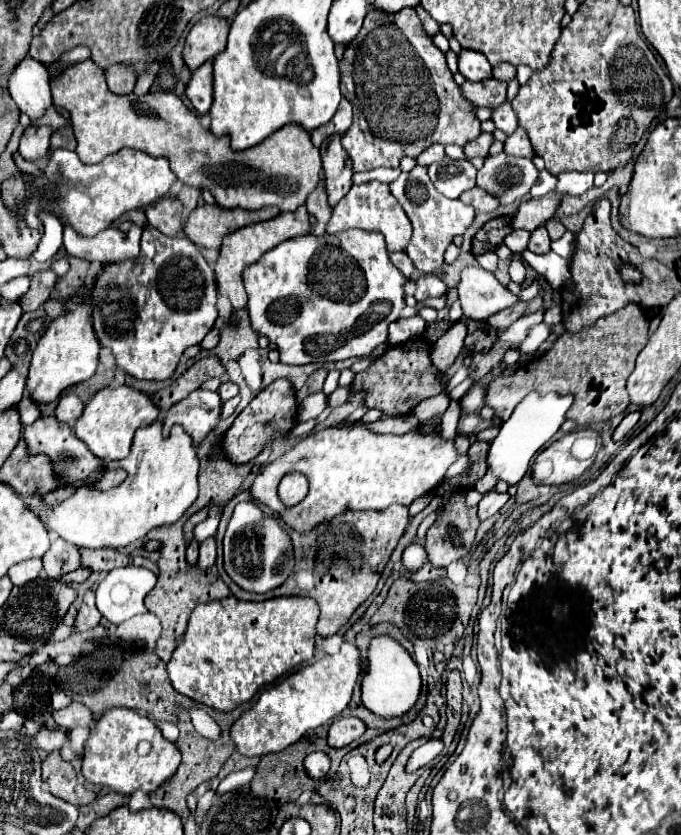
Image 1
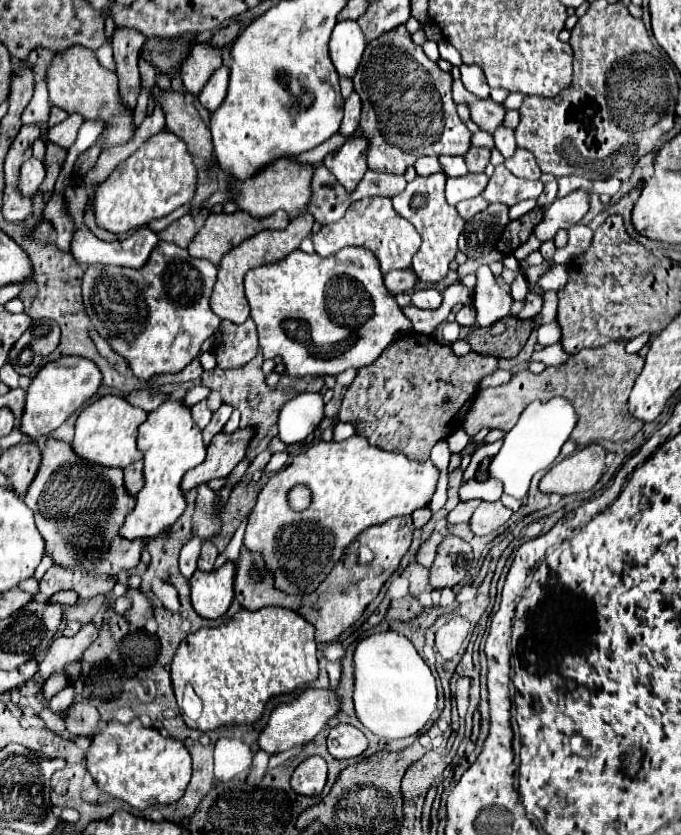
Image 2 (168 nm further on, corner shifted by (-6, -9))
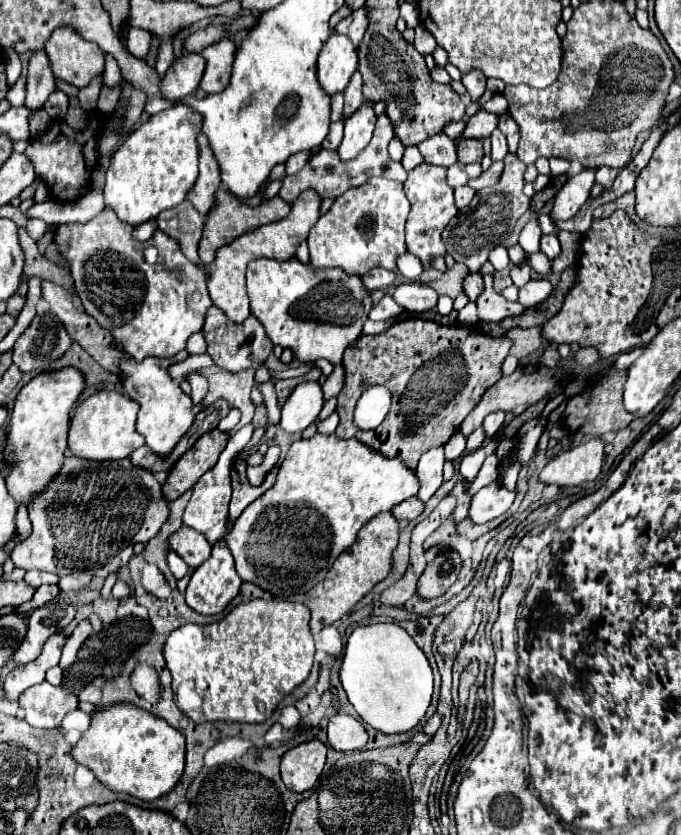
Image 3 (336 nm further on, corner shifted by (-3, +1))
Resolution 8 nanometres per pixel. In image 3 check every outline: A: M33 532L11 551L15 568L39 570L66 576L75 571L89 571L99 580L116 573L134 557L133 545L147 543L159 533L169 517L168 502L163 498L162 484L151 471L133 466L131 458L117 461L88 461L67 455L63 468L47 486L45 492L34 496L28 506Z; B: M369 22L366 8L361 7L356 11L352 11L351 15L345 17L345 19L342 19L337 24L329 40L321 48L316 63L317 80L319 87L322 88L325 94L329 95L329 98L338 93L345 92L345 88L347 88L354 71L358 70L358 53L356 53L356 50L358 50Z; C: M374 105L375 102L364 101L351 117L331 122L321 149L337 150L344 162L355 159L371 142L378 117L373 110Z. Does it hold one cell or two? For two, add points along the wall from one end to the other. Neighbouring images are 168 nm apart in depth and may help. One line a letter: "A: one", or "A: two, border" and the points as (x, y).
A: one
B: two, border (333, 30), (335, 33), (344, 34), (353, 44), (355, 50)
C: two, border (344, 118), (344, 132), (337, 149)

